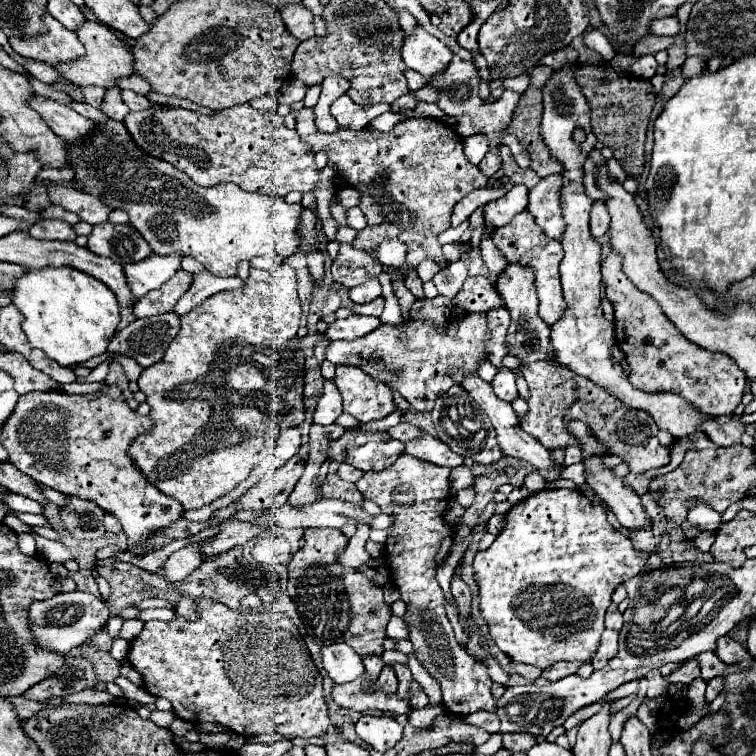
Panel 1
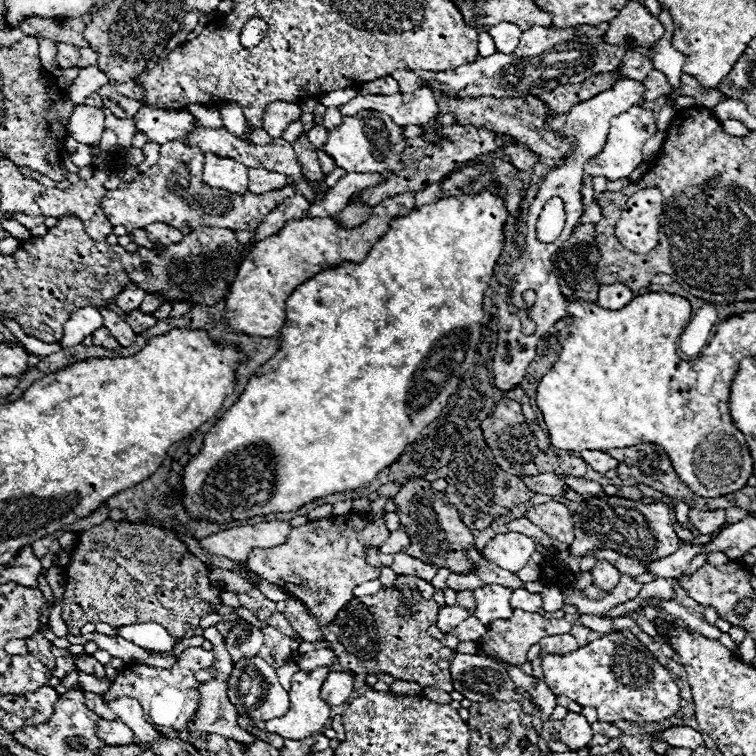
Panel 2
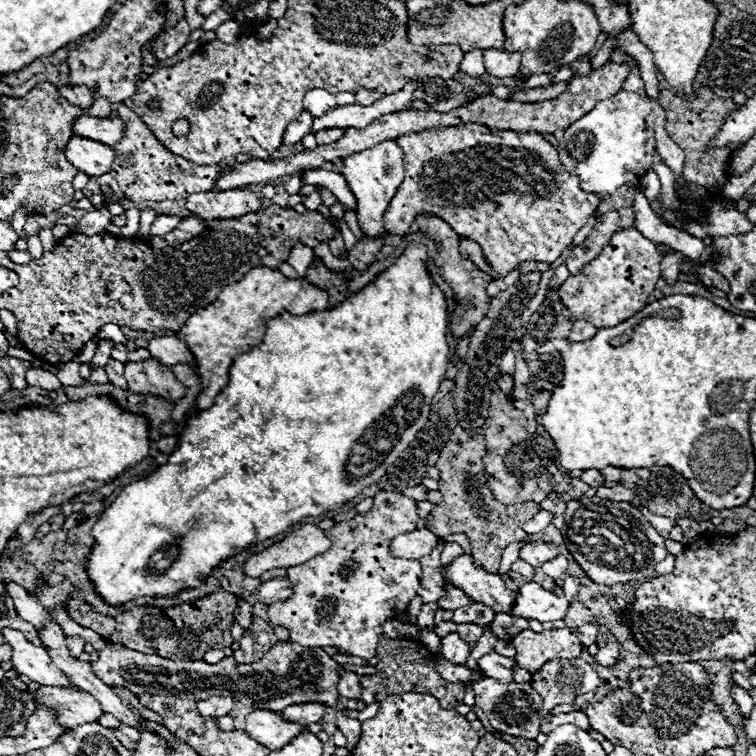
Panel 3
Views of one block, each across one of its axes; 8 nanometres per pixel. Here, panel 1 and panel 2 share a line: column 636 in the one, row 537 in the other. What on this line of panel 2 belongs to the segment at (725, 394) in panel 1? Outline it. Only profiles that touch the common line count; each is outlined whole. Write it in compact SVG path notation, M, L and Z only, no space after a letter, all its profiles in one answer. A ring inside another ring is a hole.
M384 510L374 516L350 512L292 528L286 544L250 552L246 566L260 578L280 586L300 600L316 618L318 626L328 626L344 604L354 598L354 588L358 584L380 578L380 570L366 562L366 548L372 546L378 550L388 538L390 530L386 528L384 514Z

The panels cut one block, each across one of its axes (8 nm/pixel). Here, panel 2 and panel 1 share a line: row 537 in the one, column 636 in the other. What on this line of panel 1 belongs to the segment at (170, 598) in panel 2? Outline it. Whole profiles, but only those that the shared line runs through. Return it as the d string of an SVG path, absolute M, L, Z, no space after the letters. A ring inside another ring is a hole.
M588 66L578 68L576 80L582 86L582 92L592 108L594 116L594 134L596 138L612 148L614 158L622 164L624 172L630 176L640 176L644 168L644 140L646 140L646 128L650 120L650 112L656 100L656 94L652 92L650 80L636 78L636 76L620 76L612 68L608 72L608 66Z

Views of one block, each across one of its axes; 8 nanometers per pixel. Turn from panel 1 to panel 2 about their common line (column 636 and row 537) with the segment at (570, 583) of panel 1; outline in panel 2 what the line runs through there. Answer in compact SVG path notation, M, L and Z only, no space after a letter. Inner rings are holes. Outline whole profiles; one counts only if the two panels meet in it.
M554 500L538 504L526 512L526 518L546 532L554 542L558 542L560 552L570 548L570 542L574 540L574 522L570 510L564 504Z

